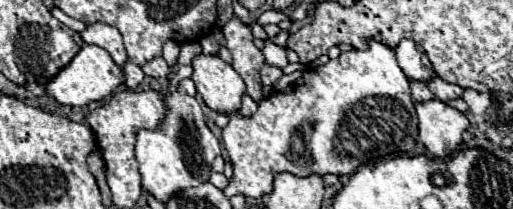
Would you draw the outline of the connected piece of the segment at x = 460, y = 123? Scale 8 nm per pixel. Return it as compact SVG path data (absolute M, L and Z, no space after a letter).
M439 99L415 103L419 119L419 139L435 157L449 157L463 141L469 119L459 109Z

